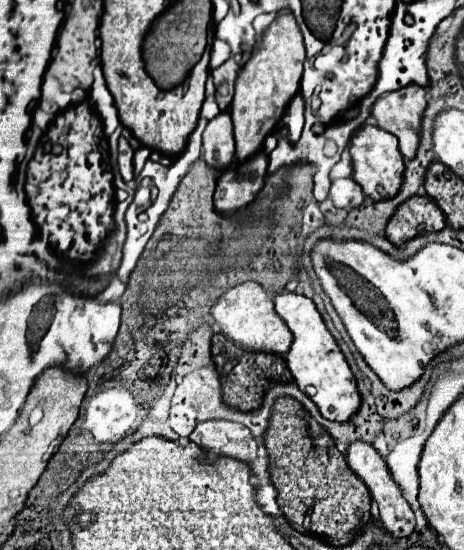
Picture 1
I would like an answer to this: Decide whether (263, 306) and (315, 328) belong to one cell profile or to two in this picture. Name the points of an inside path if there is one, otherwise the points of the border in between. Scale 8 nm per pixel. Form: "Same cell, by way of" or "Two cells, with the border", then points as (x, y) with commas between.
Two cells, with the border (272, 296), (276, 312), (288, 325), (290, 332), (293, 334), (291, 350), (284, 358)

